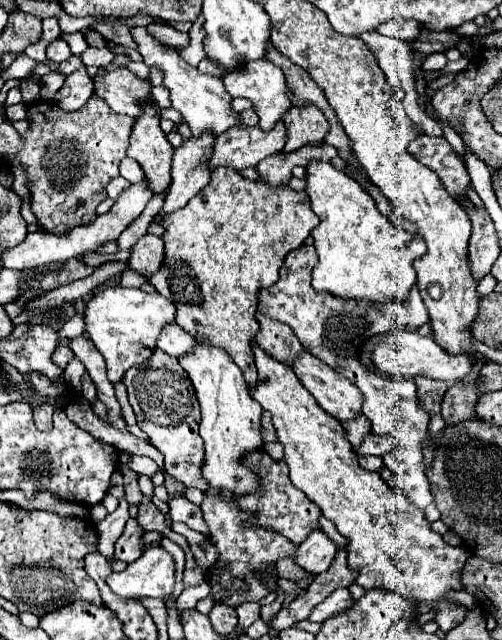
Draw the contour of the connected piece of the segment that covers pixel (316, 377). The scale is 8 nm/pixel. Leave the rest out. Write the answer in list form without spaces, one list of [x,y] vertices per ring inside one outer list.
[[[310,352],[300,354],[292,370],[304,388],[316,398],[320,408],[336,420],[348,422],[360,414],[364,402],[362,392],[346,380],[346,376],[338,374]]]

